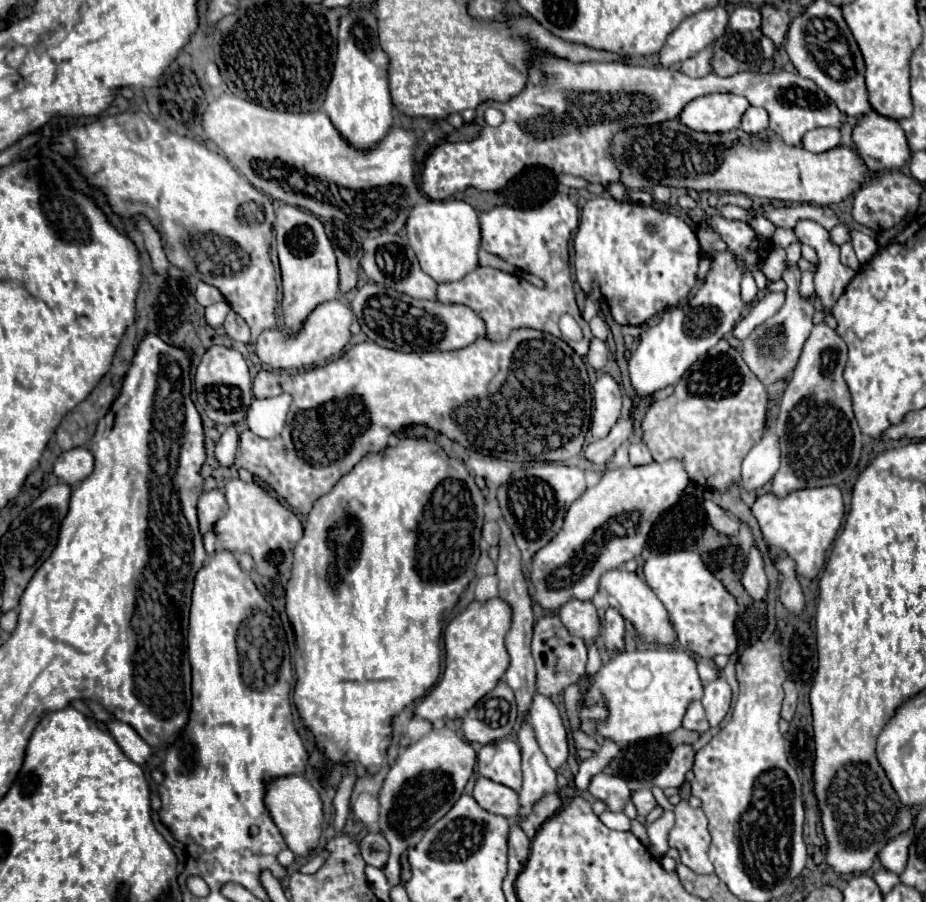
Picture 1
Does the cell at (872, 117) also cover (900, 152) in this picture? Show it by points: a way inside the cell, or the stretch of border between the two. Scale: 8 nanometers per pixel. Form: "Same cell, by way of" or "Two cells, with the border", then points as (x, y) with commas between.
Same cell, by way of (891, 130)

